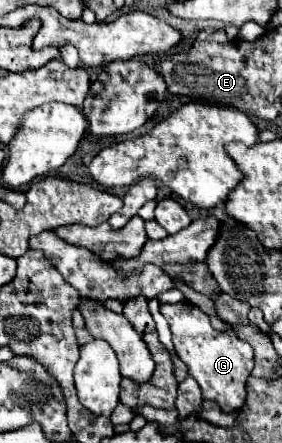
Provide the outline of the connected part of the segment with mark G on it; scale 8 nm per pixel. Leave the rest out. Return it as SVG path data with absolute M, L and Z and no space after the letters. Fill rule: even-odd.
M160 304L160 312L170 324L176 354L188 366L190 376L200 384L202 396L206 400L214 400L226 412L242 408L246 398L246 380L254 368L252 346L246 340L240 340L232 328L224 332L214 330L210 316L204 314L196 304Z

